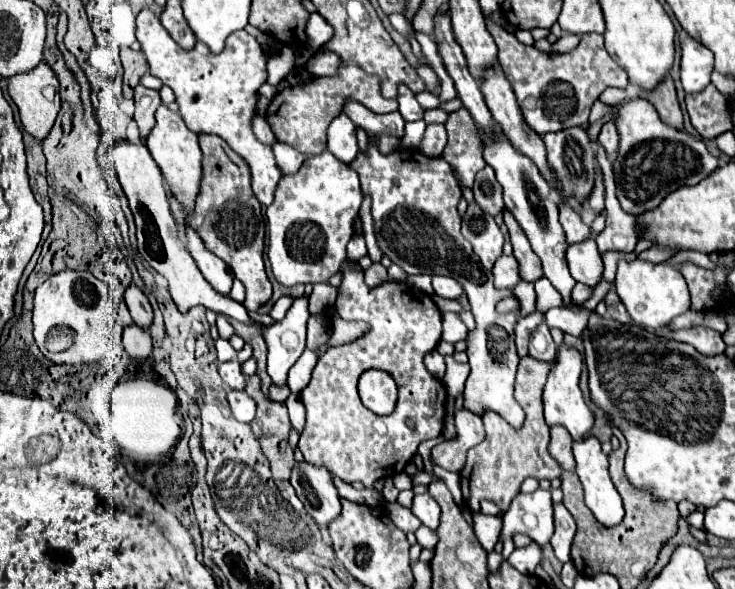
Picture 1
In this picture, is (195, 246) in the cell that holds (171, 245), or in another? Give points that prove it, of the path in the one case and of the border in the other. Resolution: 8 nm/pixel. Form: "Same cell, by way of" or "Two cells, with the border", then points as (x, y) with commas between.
Two cells, with the border (186, 244), (190, 255), (194, 258), (198, 269), (206, 278), (206, 281), (221, 296), (230, 296)

